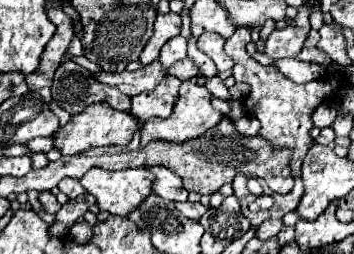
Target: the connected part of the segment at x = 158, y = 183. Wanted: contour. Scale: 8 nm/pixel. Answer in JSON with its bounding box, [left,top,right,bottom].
[149,165,187,201]

